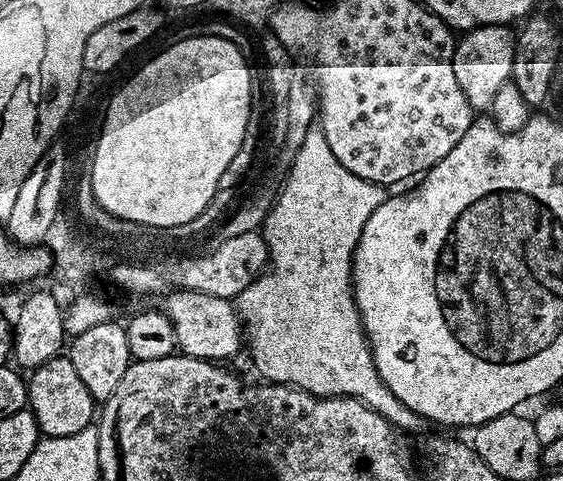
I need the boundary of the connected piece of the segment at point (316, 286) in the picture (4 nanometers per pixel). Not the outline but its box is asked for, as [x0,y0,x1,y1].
[233,128,425,428]

